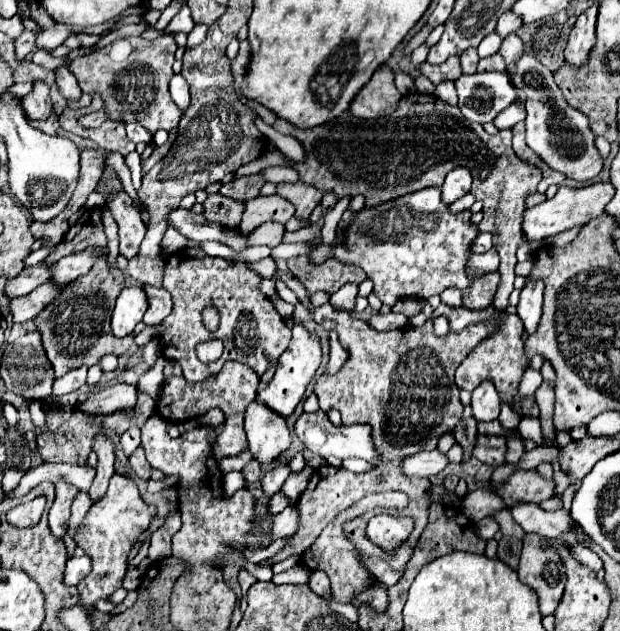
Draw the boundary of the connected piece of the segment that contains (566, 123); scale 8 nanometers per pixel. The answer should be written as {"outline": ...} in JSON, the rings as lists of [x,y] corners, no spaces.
{"outline":[[[523,54],[513,68],[511,84],[517,86],[525,94],[525,110],[527,110],[527,146],[543,160],[551,170],[565,174],[571,180],[585,182],[595,178],[603,168],[603,158],[595,146],[595,134],[589,128],[587,116],[569,106],[563,98],[561,88],[555,84],[553,74],[537,62],[533,56]]]}

